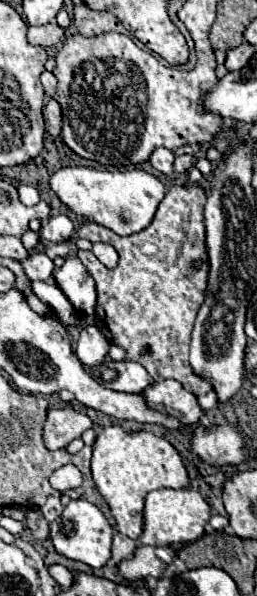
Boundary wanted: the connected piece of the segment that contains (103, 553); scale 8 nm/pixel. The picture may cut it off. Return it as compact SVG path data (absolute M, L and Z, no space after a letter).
M84 499L70 501L64 507L64 513L50 523L50 539L56 547L56 553L72 561L86 563L94 569L104 567L112 557L112 527L106 521L104 513Z

